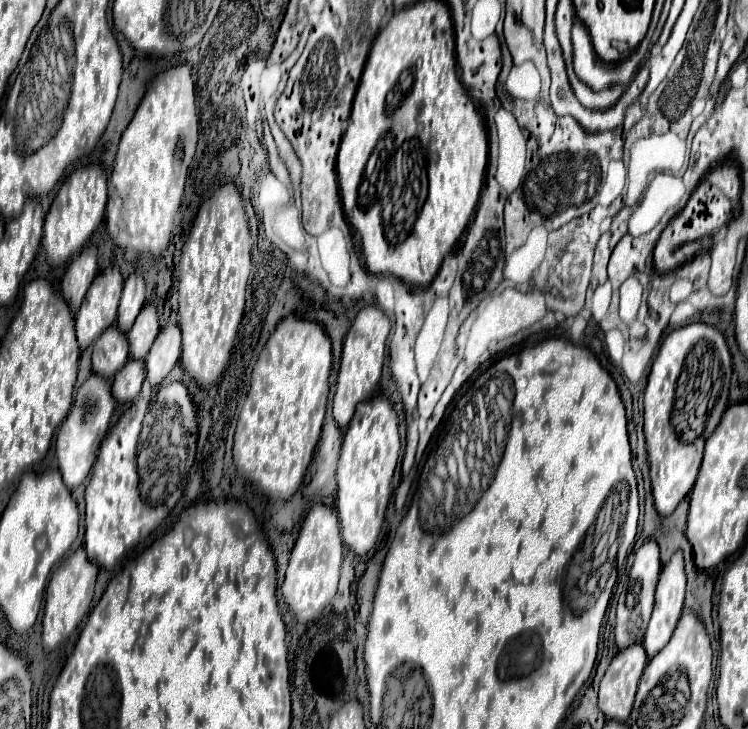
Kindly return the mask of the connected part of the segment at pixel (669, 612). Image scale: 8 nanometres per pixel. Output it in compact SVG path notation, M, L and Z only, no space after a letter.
M677 551L671 561L663 567L657 593L655 593L655 609L643 639L643 647L653 659L671 639L673 629L681 617L685 599L685 571L683 571L683 553Z

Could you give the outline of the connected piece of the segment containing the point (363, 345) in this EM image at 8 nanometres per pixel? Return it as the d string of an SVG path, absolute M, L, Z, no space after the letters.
M367 305L365 309L359 311L355 317L345 343L343 343L343 357L341 357L341 367L339 367L339 377L337 377L337 387L335 387L335 397L333 397L333 417L339 423L339 427L345 431L349 421L355 415L355 409L361 401L369 399L381 379L383 363L385 363L385 341L389 335L389 317L375 305Z

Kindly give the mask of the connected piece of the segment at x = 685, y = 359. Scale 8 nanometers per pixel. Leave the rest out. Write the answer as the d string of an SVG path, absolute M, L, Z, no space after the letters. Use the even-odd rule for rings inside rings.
M691 323L687 327L671 331L653 361L645 387L645 437L655 507L663 517L675 511L679 501L687 497L697 479L705 441L715 431L721 415L727 409L731 373L731 353L723 335L705 323ZM697 381L699 385L695 385ZM703 381L705 397L701 393ZM699 413L703 415L703 431L697 431L695 427Z

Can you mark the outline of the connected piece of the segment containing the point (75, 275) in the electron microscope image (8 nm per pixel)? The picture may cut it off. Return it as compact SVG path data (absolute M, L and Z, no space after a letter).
M91 245L87 249L83 249L81 255L69 263L67 273L61 281L63 299L69 303L71 311L75 311L75 313L79 311L81 301L83 301L87 289L91 287L95 275L97 275L97 249Z

